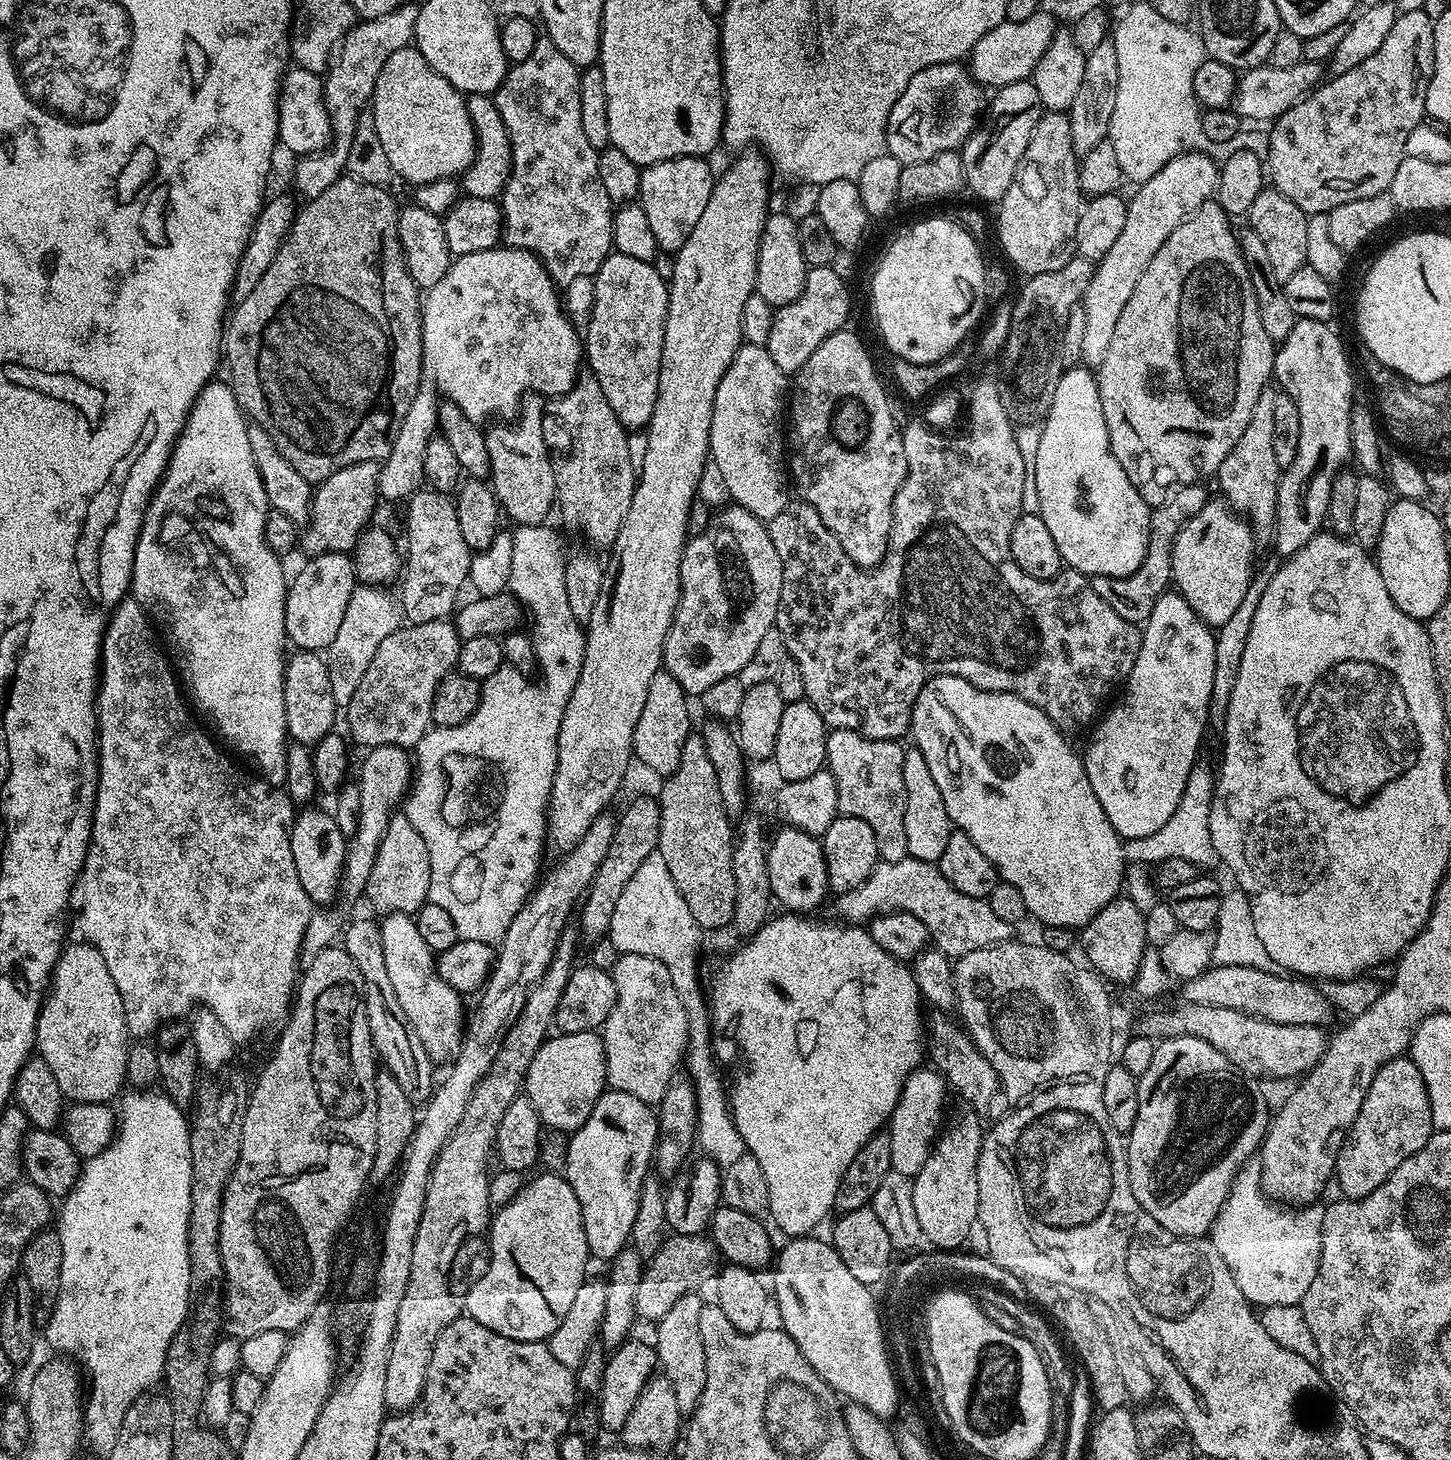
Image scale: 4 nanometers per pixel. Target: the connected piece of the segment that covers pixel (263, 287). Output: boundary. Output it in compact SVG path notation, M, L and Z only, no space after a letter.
M345 174L335 180L322 194L307 201L297 211L296 221L292 229L284 237L274 262L262 274L258 286L250 290L247 298L242 298L231 309L226 320L222 337L222 356L228 360L228 376L230 387L238 406L244 411L251 423L262 426L270 438L274 438L274 446L282 450L286 462L298 470L303 478L313 486L320 484L330 474L342 470L346 466L354 466L358 462L371 460L383 462L390 454L394 433L406 418L406 410L410 410L410 402L422 387L422 361L424 347L420 341L420 313L422 311L422 292L416 287L414 278L410 278L410 270L404 261L402 242L398 238L398 218L400 208L394 197L388 193L387 187L379 184L367 184L351 174Z

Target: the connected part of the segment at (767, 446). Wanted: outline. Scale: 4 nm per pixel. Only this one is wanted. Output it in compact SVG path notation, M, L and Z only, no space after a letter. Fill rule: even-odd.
M741 343L718 390L710 422L711 463L718 466L726 481L729 497L762 521L774 519L790 503L790 476L786 471L786 432L780 419L786 416L789 377L778 370L763 344Z

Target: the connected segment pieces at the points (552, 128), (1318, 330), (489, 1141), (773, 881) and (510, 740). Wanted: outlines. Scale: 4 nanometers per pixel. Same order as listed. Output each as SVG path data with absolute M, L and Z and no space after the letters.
M540 38L537 39L530 58L526 58L526 62L512 64L504 76L503 82L496 87L494 93L498 114L502 116L502 123L506 128L509 142L512 144L512 173L508 175L506 186L498 197L500 211L504 214L502 240L509 248L521 248L527 252L533 252L543 262L544 269L548 271L550 278L558 286L572 284L575 280L582 279L583 276L595 277L596 271L600 269L604 259L612 255L614 251L612 247L614 205L612 199L606 194L606 189L602 187L602 178L598 174L599 151L594 146L590 146L590 142L586 142L586 133L582 131L582 101L578 98L580 73L581 69L576 68L574 62L570 62L570 58L566 58L566 54L562 54L562 50L558 50L558 46L554 46L554 42Z
M1297 319L1294 330L1286 334L1284 340L1279 341L1275 349L1275 371L1274 380L1277 385L1288 395L1298 406L1298 454L1294 454L1294 462L1289 468L1283 469L1281 473L1278 494L1275 504L1275 522L1273 524L1272 538L1274 538L1274 552L1258 569L1253 571L1250 586L1247 588L1241 605L1233 617L1217 629L1215 654L1214 654L1214 684L1211 686L1211 700L1208 707L1208 725L1216 732L1223 731L1225 716L1229 710L1230 694L1233 693L1235 679L1238 678L1238 669L1242 662L1242 653L1246 648L1247 635L1250 632L1250 625L1254 620L1254 613L1263 594L1270 586L1270 581L1285 559L1293 556L1302 546L1321 531L1328 517L1330 500L1330 486L1333 478L1349 463L1352 454L1352 443L1350 442L1350 422L1352 421L1352 368L1348 365L1348 356L1344 353L1344 344L1340 341L1338 333L1332 329L1331 323L1323 320Z
M566 927L554 950L553 960L530 990L522 1014L512 1023L498 1050L498 1058L494 1058L491 1070L481 1078L478 1086L474 1086L466 1114L462 1114L432 1167L430 1182L426 1186L422 1220L418 1222L418 1232L414 1238L414 1254L410 1258L410 1280L406 1282L406 1292L402 1294L402 1306L398 1306L398 1326L390 1346L390 1362L386 1362L384 1407L393 1413L407 1413L419 1402L434 1342L438 1334L442 1334L442 1330L450 1326L450 1322L454 1322L458 1315L458 1300L452 1297L448 1289L448 1276L444 1271L451 1266L456 1251L463 1246L464 1239L471 1232L483 1233L489 1227L488 1155L493 1155L502 1114L506 1114L508 1104L521 1095L524 1075L528 1072L530 1062L550 1035L558 1002L562 1002L562 990L566 990L566 982L577 963L576 940L577 929Z
M780 826L776 833L771 833L766 844L768 850L768 869L770 870L770 890L775 903L781 909L792 914L812 914L816 907L827 901L830 896L828 875L826 874L826 858L823 843L791 826Z
M521 524L512 532L514 554L511 559L511 571L507 591L511 592L521 604L524 605L530 620L536 625L530 628L532 648L536 651L536 663L538 673L540 672L540 684L531 684L529 677L517 668L505 666L498 669L490 678L482 681L480 690L480 705L478 710L462 726L453 728L433 727L427 731L424 737L414 747L414 779L410 785L410 791L403 801L403 815L410 818L410 826L422 834L422 842L426 842L426 850L430 854L430 890L428 898L431 903L442 906L446 914L450 914L450 922L454 922L454 930L457 937L470 942L486 942L495 945L504 939L506 930L512 919L518 914L518 910L528 899L537 883L536 871L540 868L540 855L546 848L546 837L548 834L548 799L552 793L554 774L558 766L558 730L562 722L562 714L566 710L566 702L578 682L578 674L582 670L582 658L584 657L584 634L585 629L581 621L576 619L574 610L570 610L570 602L566 602L566 582L564 581L565 553L560 553L556 543L560 536L549 526L539 524Z

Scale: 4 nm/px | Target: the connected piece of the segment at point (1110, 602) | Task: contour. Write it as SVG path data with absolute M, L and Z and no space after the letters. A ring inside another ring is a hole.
M1203 483L1191 484L1181 490L1174 498L1170 498L1164 504L1157 504L1149 511L1150 526L1148 527L1148 552L1144 555L1142 566L1134 570L1129 576L1093 576L1094 594L1118 614L1118 618L1126 618L1126 622L1137 626L1143 625L1150 618L1154 610L1154 602L1169 591L1172 584L1172 551L1174 550L1174 538L1178 536L1178 530L1182 528L1202 506L1210 502L1210 496L1204 489Z

